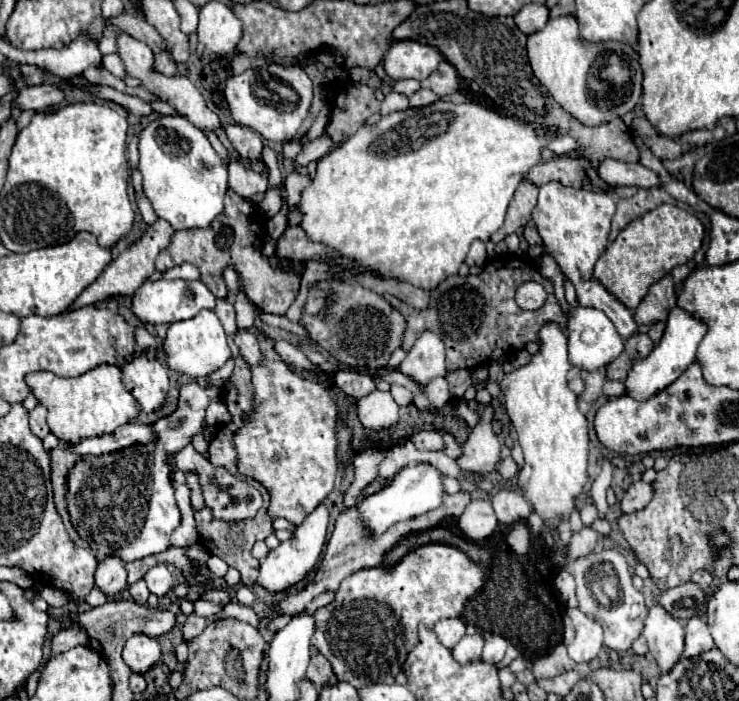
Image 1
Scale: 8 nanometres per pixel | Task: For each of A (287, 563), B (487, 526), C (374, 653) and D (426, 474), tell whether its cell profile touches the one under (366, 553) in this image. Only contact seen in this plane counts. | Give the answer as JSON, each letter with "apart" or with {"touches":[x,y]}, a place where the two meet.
{"A":{"touches":[321,554]},"B":{"touches":[467,503]},"C":{"touches":[355,571]},"D":{"touches":[395,523]}}

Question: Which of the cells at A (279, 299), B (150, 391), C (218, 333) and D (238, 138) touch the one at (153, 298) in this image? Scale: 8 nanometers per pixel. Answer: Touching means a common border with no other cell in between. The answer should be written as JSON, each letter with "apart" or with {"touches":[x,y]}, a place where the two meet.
{"A":{"touches":[208,288]},"B":"apart","C":{"touches":[192,317]},"D":"apart"}

